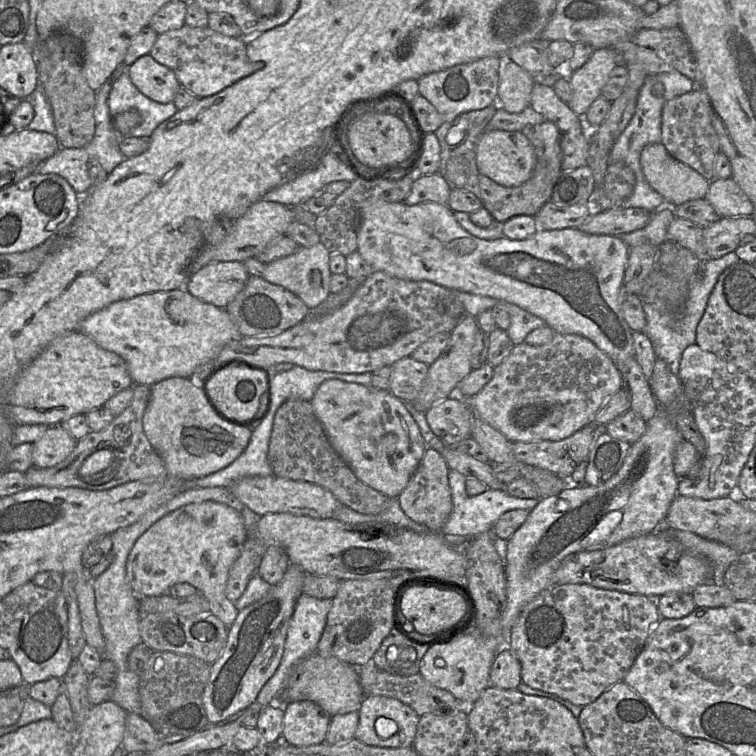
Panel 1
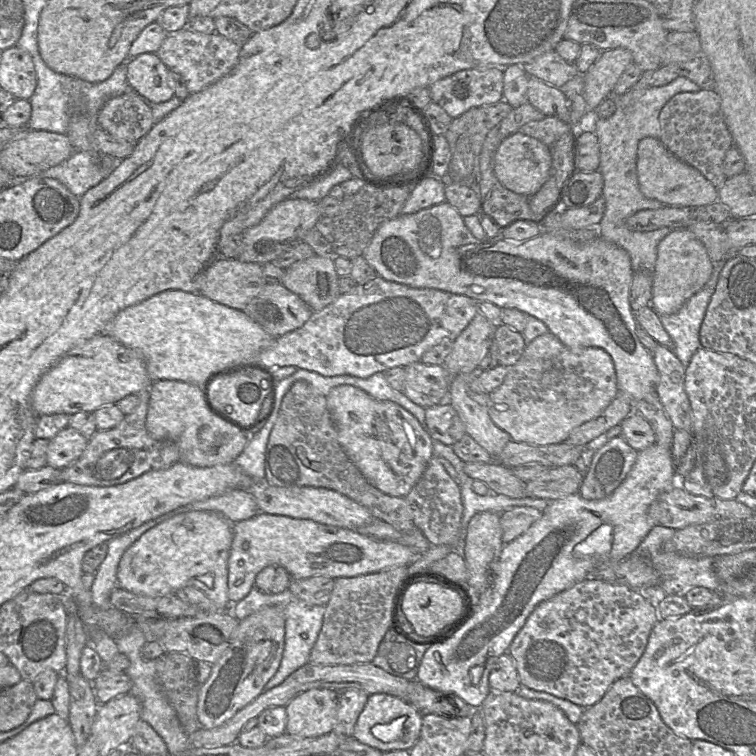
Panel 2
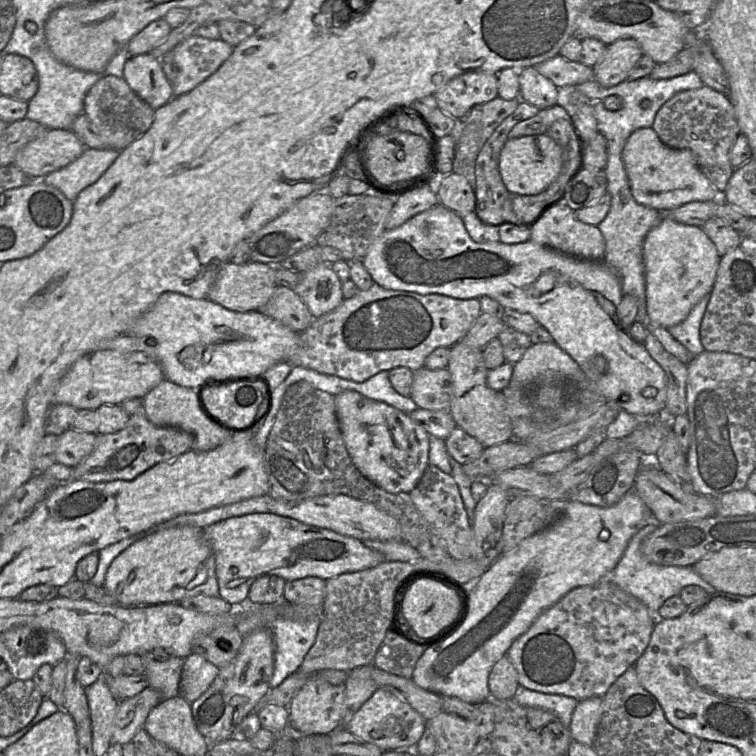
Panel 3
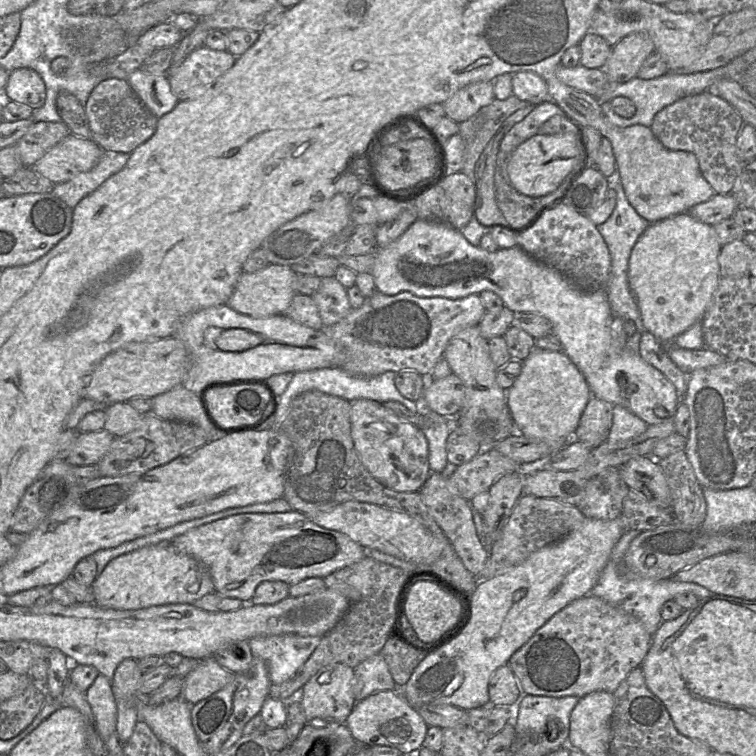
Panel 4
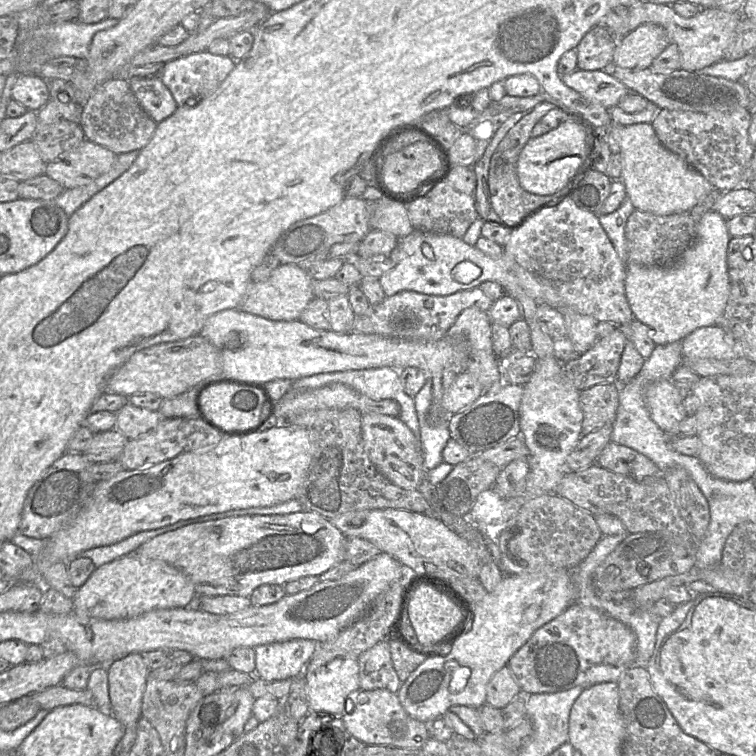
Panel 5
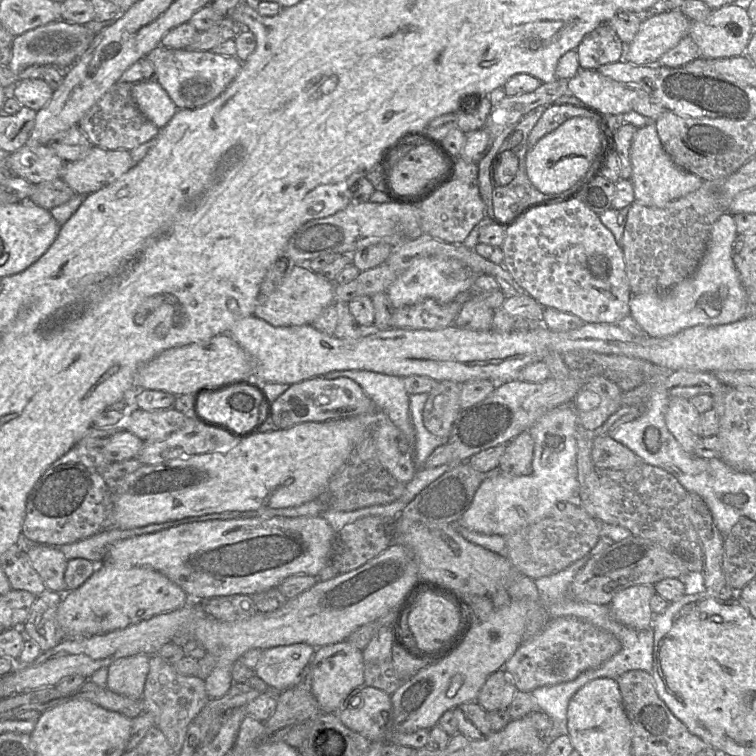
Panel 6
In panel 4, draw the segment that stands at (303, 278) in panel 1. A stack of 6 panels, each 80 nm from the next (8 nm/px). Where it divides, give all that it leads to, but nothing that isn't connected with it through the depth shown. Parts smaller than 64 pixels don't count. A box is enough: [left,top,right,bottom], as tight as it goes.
[311,276,352,327]

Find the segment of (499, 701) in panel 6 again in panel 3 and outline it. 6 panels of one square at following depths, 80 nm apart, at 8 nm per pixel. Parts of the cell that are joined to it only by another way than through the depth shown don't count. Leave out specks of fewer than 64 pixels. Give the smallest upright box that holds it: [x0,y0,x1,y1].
[488,654,518,701]

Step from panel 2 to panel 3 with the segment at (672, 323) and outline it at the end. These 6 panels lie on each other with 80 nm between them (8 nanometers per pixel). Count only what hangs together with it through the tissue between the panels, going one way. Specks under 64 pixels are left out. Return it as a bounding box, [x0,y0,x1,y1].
[667,292,711,356]

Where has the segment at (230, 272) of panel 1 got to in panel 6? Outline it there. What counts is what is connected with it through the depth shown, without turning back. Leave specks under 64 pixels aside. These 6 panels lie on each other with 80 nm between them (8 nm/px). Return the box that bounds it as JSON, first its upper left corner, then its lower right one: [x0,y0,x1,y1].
[253,264,335,327]

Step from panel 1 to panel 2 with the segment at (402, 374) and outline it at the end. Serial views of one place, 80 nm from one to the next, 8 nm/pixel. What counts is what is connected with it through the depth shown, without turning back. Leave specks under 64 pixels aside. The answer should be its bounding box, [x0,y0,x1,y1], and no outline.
[402,361,450,408]

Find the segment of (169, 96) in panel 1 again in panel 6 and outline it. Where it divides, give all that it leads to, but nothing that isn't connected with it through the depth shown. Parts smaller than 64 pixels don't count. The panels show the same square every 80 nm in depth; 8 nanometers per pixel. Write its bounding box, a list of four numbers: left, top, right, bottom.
[131,80,177,129]

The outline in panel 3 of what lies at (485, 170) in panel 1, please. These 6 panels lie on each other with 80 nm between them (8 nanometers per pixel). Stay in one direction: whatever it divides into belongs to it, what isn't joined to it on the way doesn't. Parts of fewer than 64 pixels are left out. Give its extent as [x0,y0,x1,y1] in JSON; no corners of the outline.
[499,135,563,195]

